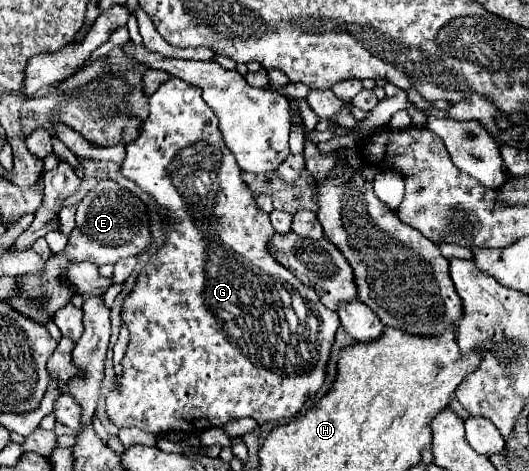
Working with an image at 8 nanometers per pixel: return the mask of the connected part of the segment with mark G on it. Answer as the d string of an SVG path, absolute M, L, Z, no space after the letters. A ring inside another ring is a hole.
M169 78L165 84L161 84L149 98L149 116L143 124L143 130L139 138L131 144L127 144L127 158L121 166L121 174L135 182L141 190L145 190L157 206L163 210L163 230L165 230L165 242L159 248L155 256L149 258L145 268L139 272L137 282L133 290L125 296L123 306L121 306L121 320L129 328L129 346L127 352L121 360L123 364L123 376L119 378L121 382L121 392L117 392L117 398L107 398L107 414L111 422L117 426L135 426L151 434L167 434L167 432L185 432L185 434L197 434L205 428L221 426L229 420L235 418L253 418L257 424L273 422L273 420L287 420L295 418L303 404L313 398L323 382L325 382L325 372L327 372L327 362L331 356L331 346L335 342L335 332L339 328L339 316L337 312L327 310L321 306L319 296L315 294L313 288L301 284L285 266L277 264L277 260L271 254L271 238L275 234L269 214L257 208L253 192L247 188L247 184L241 180L241 170L235 162L235 156L229 152L225 146L221 132L217 128L217 118L213 116L211 108L203 102L201 90L197 86L191 86L179 78ZM281 300L293 300L291 306L283 306Z

